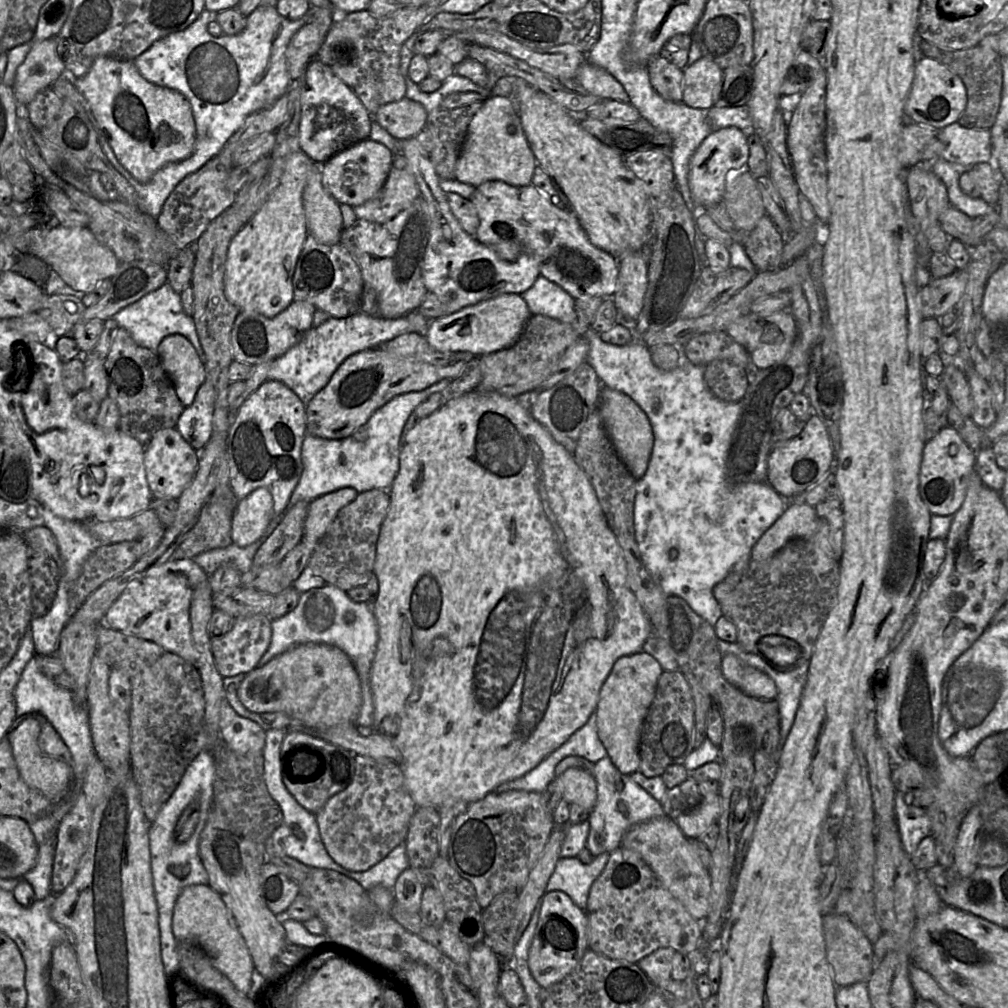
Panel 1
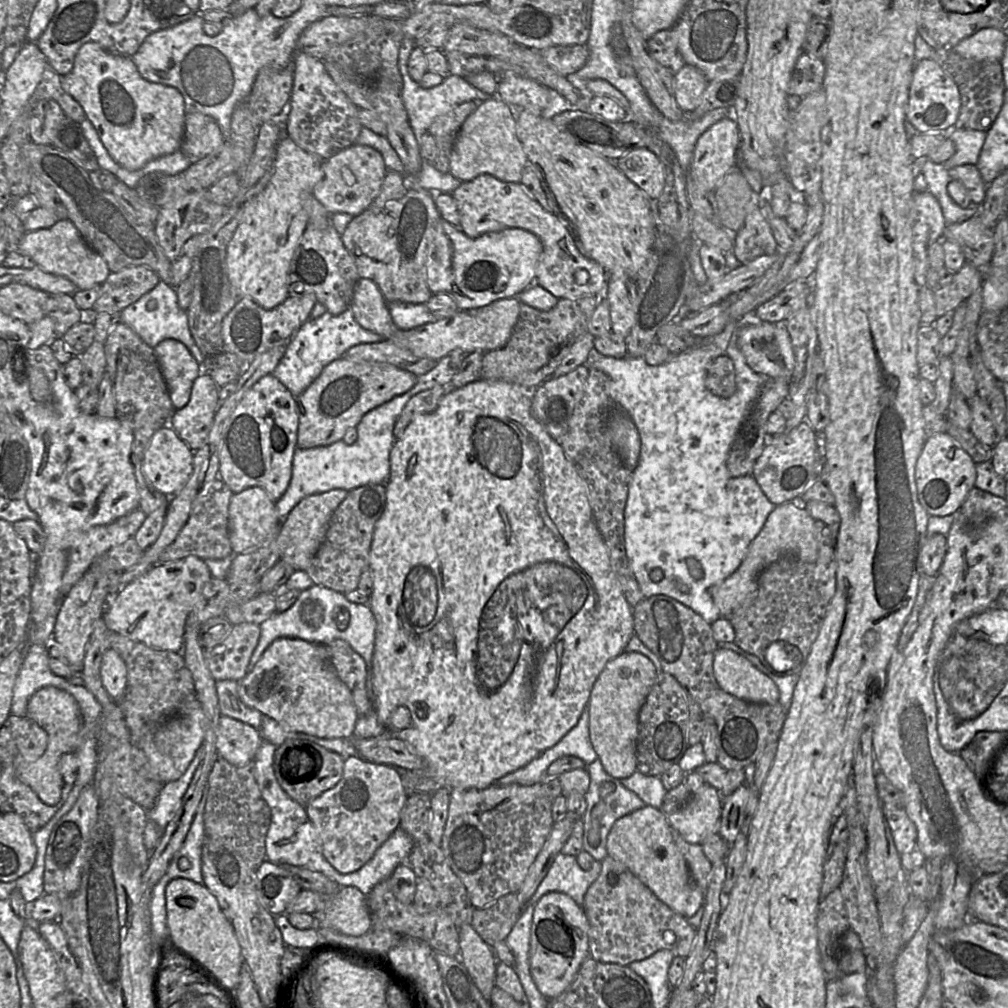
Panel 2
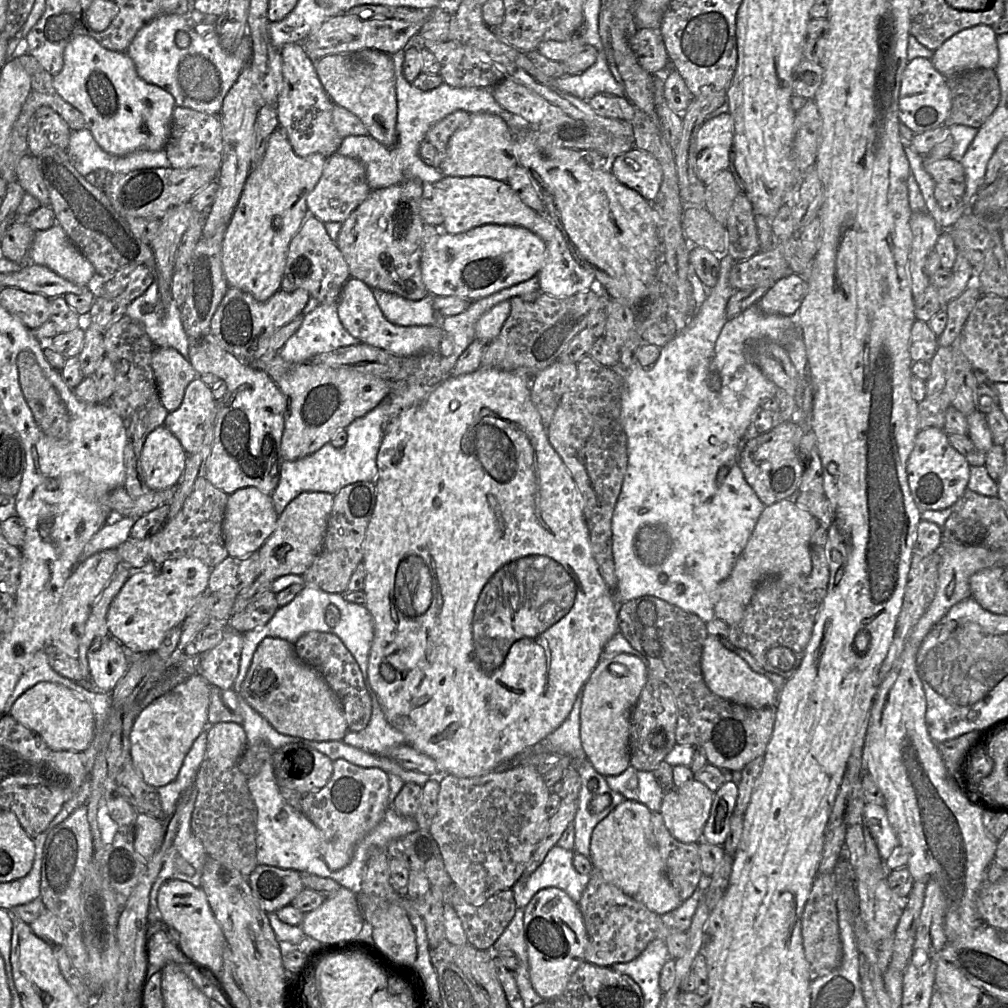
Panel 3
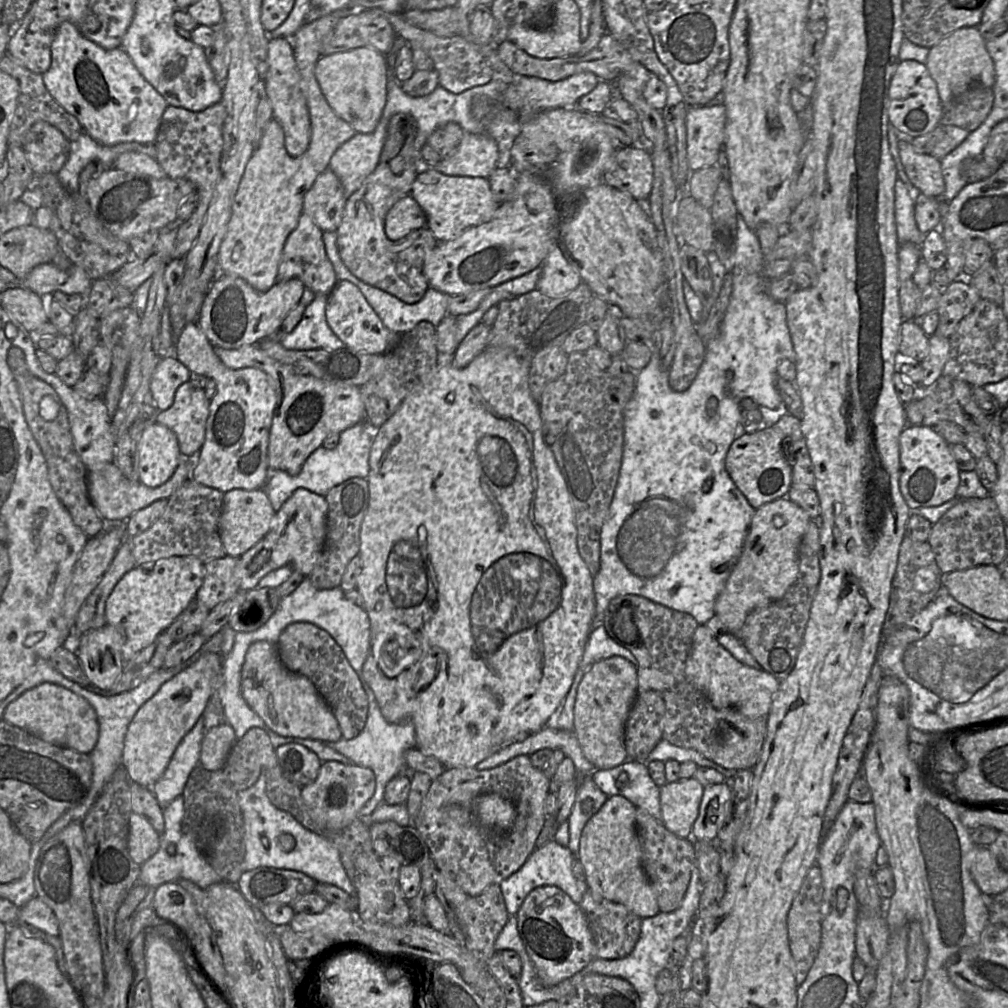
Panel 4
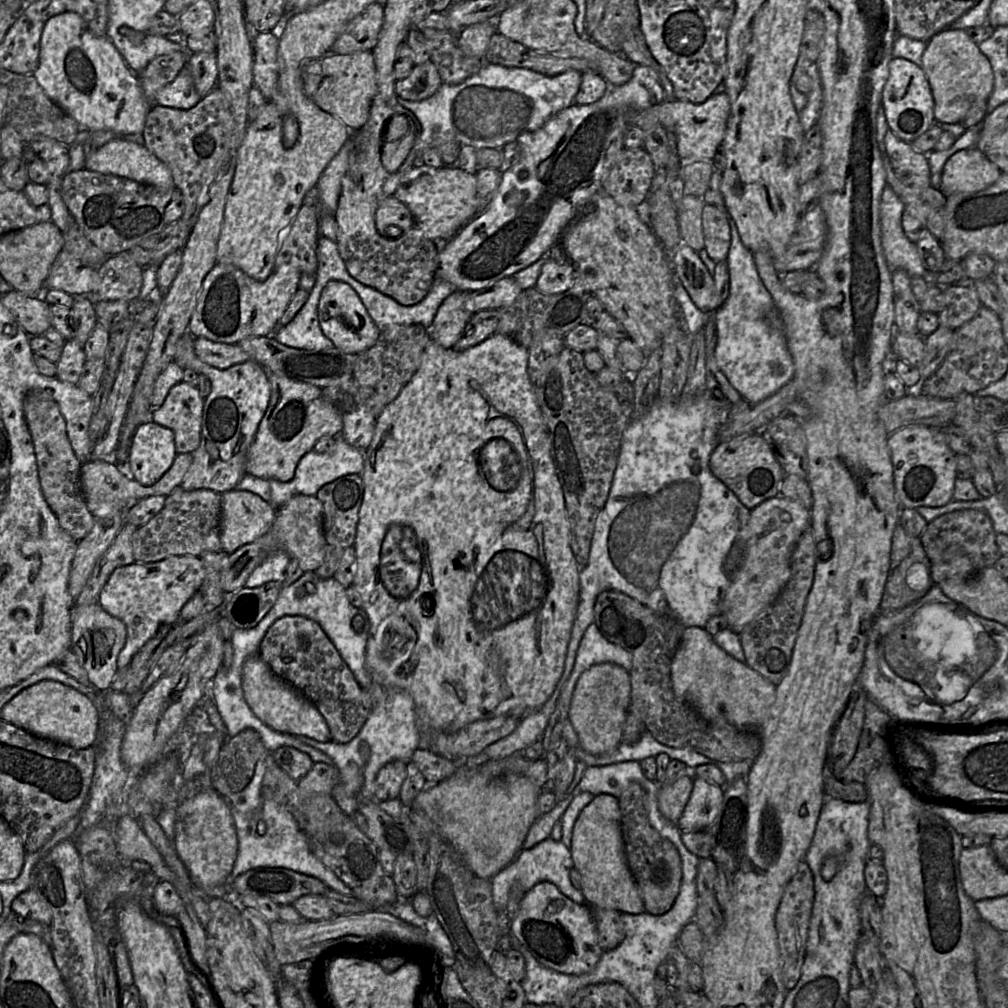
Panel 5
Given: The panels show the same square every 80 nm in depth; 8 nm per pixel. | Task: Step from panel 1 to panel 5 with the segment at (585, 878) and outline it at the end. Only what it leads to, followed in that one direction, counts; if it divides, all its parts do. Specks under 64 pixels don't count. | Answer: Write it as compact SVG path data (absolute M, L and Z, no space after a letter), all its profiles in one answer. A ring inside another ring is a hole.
M549 837L531 848L521 849L509 865L494 875L491 878L492 895L499 916L500 937L503 936L511 921L506 913L506 907L510 890L514 885L518 885L526 893L535 884L546 881L553 883L563 895L573 902L586 903L581 891L571 884L569 874L572 867L573 860L570 850L561 841Z

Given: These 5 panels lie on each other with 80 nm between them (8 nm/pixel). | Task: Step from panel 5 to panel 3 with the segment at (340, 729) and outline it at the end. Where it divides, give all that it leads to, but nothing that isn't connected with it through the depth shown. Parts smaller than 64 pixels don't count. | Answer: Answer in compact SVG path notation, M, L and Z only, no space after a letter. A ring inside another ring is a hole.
M311 631L294 644L297 657L316 669L336 695L342 707L349 731L363 730L371 718L371 698L365 687L361 669L341 639L328 632Z

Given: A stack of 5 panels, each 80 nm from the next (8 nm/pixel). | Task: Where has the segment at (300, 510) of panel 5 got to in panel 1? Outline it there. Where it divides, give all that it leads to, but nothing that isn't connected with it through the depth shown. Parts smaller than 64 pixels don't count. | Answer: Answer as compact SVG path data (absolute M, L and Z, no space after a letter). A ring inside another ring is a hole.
M345 487L310 501L300 543L305 543L309 549L315 550L338 511L353 501L357 495L355 489Z

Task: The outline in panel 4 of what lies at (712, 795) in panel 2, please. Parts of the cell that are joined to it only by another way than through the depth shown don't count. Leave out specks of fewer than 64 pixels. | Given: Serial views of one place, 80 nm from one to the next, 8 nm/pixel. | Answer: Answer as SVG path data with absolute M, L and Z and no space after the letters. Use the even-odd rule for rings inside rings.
M694 777L680 778L660 787L660 810L665 827L683 839L692 839L692 827L699 814L704 786Z

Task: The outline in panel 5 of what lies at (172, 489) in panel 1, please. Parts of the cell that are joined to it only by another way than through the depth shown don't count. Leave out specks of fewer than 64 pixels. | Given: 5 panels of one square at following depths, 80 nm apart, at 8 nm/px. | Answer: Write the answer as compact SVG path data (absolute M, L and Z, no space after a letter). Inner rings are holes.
M145 421L135 431L126 471L140 484L150 486L169 470L177 454L173 431Z

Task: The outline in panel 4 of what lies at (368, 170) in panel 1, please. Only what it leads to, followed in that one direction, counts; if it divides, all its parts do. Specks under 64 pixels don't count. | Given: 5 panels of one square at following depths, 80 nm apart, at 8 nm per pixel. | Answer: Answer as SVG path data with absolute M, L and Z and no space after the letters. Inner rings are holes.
M327 168L306 193L303 211L323 232L337 231L343 218L347 198L341 181Z

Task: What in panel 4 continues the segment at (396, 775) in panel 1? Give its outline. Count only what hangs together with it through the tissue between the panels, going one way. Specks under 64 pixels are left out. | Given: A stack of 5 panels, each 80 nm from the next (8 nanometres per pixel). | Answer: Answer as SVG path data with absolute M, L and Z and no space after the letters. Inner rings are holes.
M328 761L321 764L316 780L301 788L302 798L312 817L322 827L343 830L355 819L375 792L374 772L367 767Z

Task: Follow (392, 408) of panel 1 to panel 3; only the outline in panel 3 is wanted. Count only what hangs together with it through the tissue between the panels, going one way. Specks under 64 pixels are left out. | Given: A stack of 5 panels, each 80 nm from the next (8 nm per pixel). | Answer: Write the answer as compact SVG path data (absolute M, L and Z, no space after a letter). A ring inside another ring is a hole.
M538 277L500 290L490 296L472 302L467 310L455 315L441 318L441 326L453 343L453 354L440 358L441 374L451 375L452 370L463 351L475 339L477 321L496 304L539 291ZM386 398L369 413L353 421L345 429L347 442L343 447L336 448L328 443L313 454L299 460L282 461L278 485L270 495L277 515L280 515L286 506L303 492L327 492L335 495L344 486L355 482L375 483L378 475L377 455L385 426L389 422L389 406L390 400Z

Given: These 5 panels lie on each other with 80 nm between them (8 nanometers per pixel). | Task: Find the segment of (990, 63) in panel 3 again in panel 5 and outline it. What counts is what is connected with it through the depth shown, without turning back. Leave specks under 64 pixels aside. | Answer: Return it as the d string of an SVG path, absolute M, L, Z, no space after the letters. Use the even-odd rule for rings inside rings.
M947 28L934 35L926 43L921 68L931 87L937 123L961 123L978 103L988 101L993 90L991 64L963 29Z

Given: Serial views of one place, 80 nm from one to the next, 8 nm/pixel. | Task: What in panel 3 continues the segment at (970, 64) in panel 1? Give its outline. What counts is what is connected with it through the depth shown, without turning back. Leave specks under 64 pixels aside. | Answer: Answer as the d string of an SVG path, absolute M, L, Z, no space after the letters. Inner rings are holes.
M971 69L947 79L952 106L944 126L982 127L1000 101L1001 91L995 69Z

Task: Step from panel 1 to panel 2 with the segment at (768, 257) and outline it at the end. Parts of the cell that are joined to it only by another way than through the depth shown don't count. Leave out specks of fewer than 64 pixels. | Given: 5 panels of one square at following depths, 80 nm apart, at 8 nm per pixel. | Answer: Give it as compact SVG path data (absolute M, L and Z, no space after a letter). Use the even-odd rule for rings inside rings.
M754 208L746 216L743 227L732 234L732 251L741 263L778 252L777 242L762 209Z

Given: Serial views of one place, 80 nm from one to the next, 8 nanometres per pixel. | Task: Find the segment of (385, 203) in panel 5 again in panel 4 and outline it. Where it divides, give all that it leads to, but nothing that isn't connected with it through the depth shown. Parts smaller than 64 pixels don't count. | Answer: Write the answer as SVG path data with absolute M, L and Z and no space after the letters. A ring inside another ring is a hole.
M407 196L400 199L388 211L384 231L390 240L397 241L412 230L427 227L426 225L425 212L413 197Z

